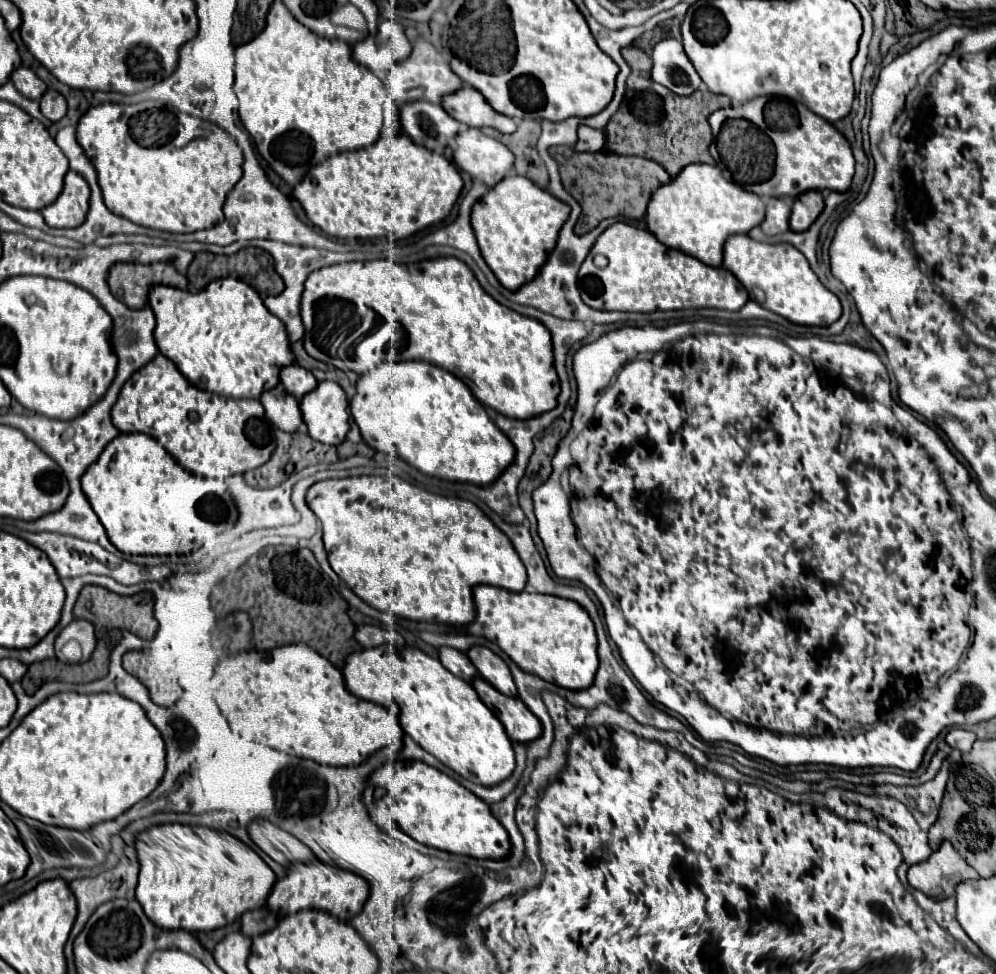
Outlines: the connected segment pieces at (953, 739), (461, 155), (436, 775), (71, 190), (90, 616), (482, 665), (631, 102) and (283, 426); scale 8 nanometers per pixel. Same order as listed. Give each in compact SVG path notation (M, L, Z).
M952 728L948 734L946 734L946 742L952 746L952 748L958 748L962 752L968 752L974 744L976 736L972 730L964 730L964 728Z
M468 128L456 136L454 162L472 178L482 180L486 186L494 186L510 172L514 154L482 130Z
M410 760L410 768L406 768L406 762L384 762L368 776L362 796L370 814L376 812L382 800L398 826L420 844L452 854L490 860L504 858L510 852L508 834L492 816L490 806L456 780L424 762Z
M68 172L58 198L50 206L44 206L40 212L46 224L52 228L74 228L86 220L88 198L90 188L86 180L76 172Z
M90 584L90 586L82 588L82 592L76 600L76 606L74 606L74 616L90 620L98 632L100 630L106 632L112 628L126 628L142 638L152 638L158 628L158 622L152 614L152 606L154 606L154 596L150 592L138 592L134 596L120 596L102 586Z
M472 646L466 654L472 660L472 664L478 668L478 672L484 680L488 680L502 694L516 696L516 686L514 686L512 674L510 674L506 662L498 654L494 654L490 648L484 648L484 646Z
M634 46L622 48L622 56L632 68L632 72L626 80L626 96L622 108L618 108L618 112L610 118L610 122L604 128L606 150L610 148L610 152L614 154L630 154L656 160L658 164L662 164L662 168L666 168L666 172L672 178L692 162L714 164L714 158L708 152L708 146L712 142L708 116L714 110L722 108L726 104L726 98L716 96L704 88L684 98L660 84L656 96L656 84L650 78L652 58Z
M282 384L272 388L270 392L264 392L260 398L266 418L280 430L284 432L296 432L298 426L302 424L302 414L298 408L298 400L290 396Z

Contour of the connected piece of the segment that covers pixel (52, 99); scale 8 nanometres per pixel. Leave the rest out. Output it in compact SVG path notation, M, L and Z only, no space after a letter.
M48 90L42 98L40 98L40 112L52 120L52 122L58 122L64 114L66 114L66 100L60 92L56 90Z

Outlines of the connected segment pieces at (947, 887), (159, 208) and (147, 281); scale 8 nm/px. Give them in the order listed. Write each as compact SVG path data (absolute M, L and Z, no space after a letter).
M942 842L942 846L932 852L932 856L920 864L910 866L908 882L912 888L924 892L926 896L948 898L954 894L954 888L964 882L978 878L978 872L958 856L950 842Z
M160 102L138 104L98 104L92 106L76 126L76 140L98 172L104 204L118 216L166 232L206 230L224 220L222 206L226 194L242 178L242 150L220 126L202 118L168 108Z
M116 262L108 272L108 286L112 294L130 308L144 308L150 286L154 284L186 288L186 278L168 262Z

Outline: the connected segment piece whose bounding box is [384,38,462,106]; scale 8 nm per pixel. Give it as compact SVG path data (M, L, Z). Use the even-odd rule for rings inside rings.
M418 38L414 42L414 50L412 54L404 60L404 62L398 62L394 64L388 74L386 74L386 80L384 80L384 86L388 88L390 96L394 98L394 102L398 106L402 106L404 102L408 100L428 100L428 102L434 102L434 104L440 104L442 96L444 94L452 94L456 92L462 82L460 78L452 72L450 64L442 58L442 54L430 44L426 42L424 38Z

